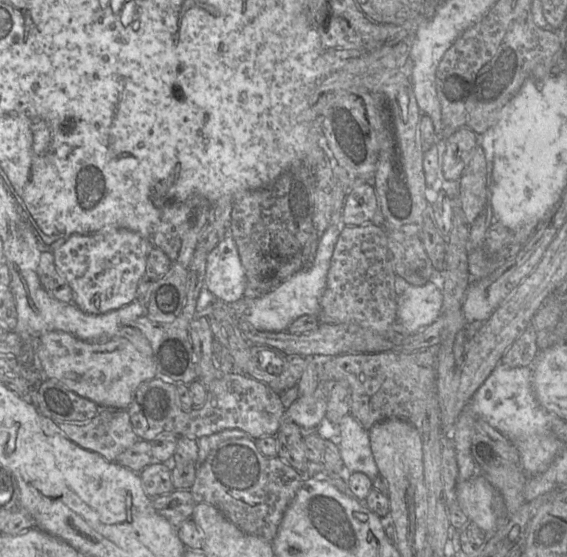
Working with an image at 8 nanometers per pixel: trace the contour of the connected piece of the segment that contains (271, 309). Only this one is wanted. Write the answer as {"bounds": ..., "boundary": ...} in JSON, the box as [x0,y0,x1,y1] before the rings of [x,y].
{"bounds":[227,212,341,332],"boundary":[[[335,212],[331,216],[331,224],[319,240],[314,262],[310,268],[295,272],[262,296],[243,296],[236,303],[227,304],[231,306],[238,318],[243,318],[257,330],[268,332],[286,331],[297,318],[303,315],[318,315],[320,299],[326,288],[331,258],[341,229],[341,212]]]}

